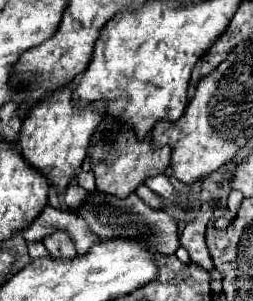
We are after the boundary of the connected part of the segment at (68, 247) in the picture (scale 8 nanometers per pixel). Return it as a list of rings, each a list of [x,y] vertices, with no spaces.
[[[56,231],[48,235],[46,241],[42,241],[52,257],[72,257],[76,255],[74,241],[70,241],[70,235],[64,231]]]

